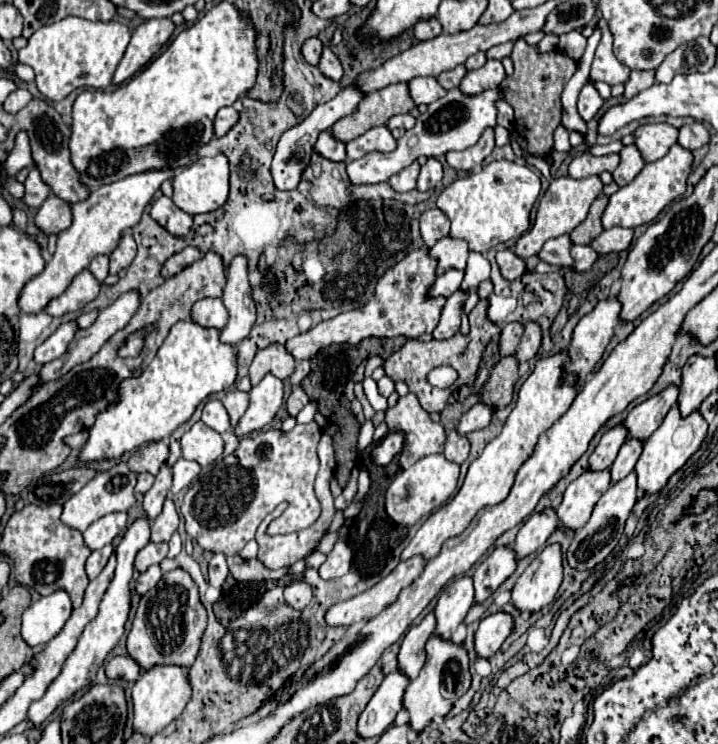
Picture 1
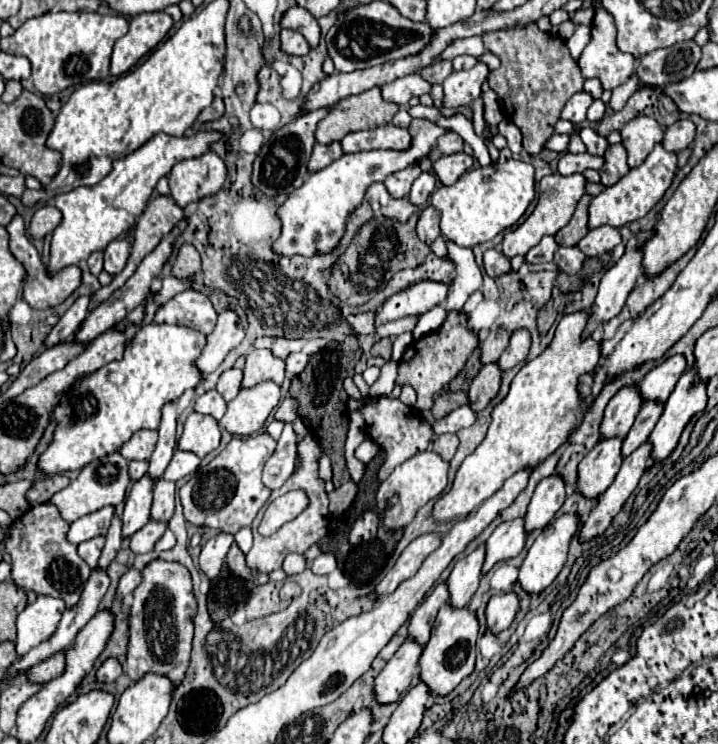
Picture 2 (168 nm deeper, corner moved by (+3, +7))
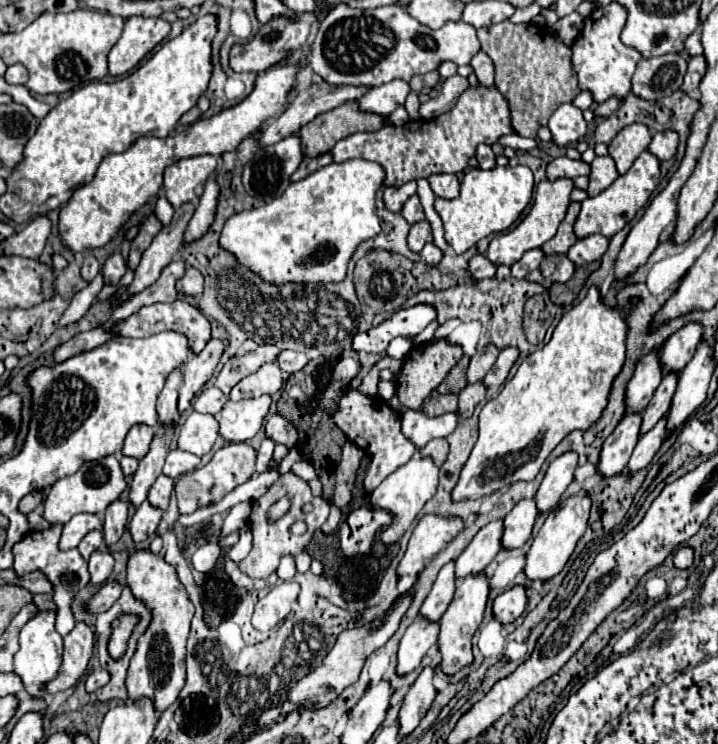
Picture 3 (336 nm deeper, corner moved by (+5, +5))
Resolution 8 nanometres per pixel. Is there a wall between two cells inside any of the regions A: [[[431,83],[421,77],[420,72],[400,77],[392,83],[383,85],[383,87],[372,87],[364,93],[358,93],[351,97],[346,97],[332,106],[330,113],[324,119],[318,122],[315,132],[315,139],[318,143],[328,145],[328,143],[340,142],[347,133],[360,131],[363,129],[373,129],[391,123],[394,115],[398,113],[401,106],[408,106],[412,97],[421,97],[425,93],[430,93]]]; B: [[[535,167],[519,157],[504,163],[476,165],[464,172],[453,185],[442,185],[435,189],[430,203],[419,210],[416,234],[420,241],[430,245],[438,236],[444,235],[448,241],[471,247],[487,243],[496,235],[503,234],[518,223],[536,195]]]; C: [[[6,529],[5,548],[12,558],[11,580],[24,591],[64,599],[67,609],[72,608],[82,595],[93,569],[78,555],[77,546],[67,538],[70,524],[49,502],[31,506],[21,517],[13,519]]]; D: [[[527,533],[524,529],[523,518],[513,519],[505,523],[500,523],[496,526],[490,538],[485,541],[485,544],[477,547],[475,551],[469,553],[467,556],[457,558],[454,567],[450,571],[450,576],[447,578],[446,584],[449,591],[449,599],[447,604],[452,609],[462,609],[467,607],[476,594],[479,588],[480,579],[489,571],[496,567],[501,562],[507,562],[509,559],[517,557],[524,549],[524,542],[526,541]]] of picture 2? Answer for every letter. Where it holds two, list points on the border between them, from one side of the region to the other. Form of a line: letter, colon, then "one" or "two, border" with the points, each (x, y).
A: two, border (381, 87), (381, 95), (386, 100), (401, 105)
B: two, border (430, 204), (440, 212), (439, 228), (441, 234)
C: one
D: two, border (485, 544), (480, 570), (481, 576)

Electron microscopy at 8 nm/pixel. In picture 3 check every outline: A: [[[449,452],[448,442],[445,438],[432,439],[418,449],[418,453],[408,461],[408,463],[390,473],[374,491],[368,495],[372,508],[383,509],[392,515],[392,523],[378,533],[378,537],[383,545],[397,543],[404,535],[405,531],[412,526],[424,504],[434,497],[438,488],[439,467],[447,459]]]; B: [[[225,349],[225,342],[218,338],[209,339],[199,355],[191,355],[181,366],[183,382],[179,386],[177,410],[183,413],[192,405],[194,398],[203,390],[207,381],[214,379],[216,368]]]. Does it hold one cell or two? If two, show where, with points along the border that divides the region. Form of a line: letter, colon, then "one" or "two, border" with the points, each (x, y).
A: two, border (417, 453), (428, 457), (438, 468)
B: one

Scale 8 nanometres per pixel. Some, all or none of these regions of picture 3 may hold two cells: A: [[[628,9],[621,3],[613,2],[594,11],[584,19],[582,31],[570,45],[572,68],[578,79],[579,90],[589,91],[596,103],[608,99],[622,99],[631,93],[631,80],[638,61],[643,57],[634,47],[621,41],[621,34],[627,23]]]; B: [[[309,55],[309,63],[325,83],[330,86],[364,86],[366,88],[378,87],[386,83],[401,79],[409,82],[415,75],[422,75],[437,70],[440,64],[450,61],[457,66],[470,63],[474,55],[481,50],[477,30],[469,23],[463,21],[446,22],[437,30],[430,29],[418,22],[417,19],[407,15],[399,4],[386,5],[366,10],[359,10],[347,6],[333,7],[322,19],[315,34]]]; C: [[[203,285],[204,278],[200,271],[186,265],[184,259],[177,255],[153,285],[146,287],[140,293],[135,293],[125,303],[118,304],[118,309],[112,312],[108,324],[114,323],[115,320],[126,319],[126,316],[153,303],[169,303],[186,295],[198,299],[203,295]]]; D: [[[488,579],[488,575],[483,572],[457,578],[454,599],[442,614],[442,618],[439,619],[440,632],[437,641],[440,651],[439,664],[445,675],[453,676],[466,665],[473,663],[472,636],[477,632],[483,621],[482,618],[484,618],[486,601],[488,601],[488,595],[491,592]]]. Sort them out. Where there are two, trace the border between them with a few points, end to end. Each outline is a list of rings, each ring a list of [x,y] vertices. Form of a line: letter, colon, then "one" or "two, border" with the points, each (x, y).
A: one
B: one
C: two, border (189, 266), (176, 282), (176, 292), (180, 296)
D: one

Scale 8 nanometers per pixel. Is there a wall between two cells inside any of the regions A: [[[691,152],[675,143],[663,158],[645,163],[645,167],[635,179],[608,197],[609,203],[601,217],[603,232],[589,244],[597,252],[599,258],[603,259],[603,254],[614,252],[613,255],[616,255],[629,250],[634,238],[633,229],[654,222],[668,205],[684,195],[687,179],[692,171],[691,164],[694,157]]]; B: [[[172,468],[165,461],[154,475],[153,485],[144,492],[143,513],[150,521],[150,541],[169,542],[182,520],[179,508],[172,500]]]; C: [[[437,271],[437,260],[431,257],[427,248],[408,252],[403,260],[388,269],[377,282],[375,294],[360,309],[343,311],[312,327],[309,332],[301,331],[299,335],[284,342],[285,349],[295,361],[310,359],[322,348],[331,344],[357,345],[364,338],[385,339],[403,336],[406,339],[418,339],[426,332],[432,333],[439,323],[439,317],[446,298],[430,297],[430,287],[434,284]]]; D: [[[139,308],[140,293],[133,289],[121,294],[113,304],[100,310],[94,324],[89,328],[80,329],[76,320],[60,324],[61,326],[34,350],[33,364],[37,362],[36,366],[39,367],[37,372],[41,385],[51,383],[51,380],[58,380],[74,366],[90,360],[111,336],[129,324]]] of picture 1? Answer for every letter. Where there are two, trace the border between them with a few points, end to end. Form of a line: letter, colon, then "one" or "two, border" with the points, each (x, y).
A: two, border (603, 229), (615, 225), (632, 229)
B: two, border (170, 496), (164, 500), (160, 511), (150, 521)
C: one
D: two, border (79, 328), (66, 349), (58, 357), (38, 366)

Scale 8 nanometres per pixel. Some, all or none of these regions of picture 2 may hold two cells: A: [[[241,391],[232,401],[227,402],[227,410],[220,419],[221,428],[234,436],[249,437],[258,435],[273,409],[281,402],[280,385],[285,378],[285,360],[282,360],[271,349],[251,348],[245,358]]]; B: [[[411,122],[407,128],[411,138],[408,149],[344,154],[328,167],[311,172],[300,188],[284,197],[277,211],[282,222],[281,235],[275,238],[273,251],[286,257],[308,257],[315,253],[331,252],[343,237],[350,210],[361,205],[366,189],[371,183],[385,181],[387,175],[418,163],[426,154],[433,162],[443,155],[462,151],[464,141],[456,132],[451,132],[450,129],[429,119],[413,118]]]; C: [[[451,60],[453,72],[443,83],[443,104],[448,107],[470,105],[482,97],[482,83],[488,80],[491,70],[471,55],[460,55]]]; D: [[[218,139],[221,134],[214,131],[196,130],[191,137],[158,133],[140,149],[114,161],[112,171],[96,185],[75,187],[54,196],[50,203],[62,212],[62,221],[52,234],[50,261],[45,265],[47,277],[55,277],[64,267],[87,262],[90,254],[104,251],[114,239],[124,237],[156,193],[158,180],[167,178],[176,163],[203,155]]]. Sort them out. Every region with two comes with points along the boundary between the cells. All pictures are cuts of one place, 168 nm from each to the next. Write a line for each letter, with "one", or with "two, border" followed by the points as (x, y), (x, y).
A: two, border (279, 385), (274, 380), (266, 379), (242, 388)
B: two, border (450, 132), (446, 132), (438, 140), (438, 144), (426, 153)
C: two, border (478, 59), (470, 68), (453, 72)
D: one

